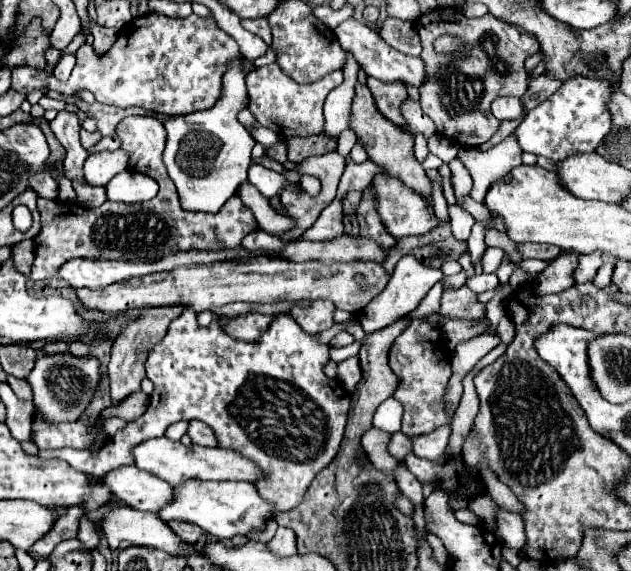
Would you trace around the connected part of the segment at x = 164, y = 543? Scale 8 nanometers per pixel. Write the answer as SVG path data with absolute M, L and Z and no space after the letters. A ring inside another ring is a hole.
M113 506L101 528L109 540L111 550L115 550L119 542L145 546L151 550L165 550L169 554L197 550L195 546L183 544L183 540L175 536L175 532L157 514L143 514L141 510L127 506Z

